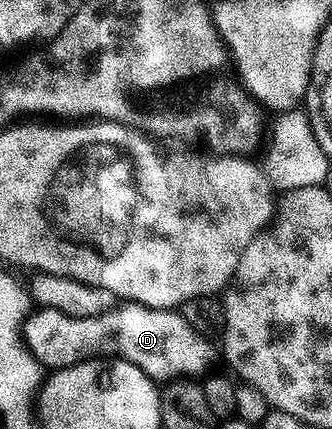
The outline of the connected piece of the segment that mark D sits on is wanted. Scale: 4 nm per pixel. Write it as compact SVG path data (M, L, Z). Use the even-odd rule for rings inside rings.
M135 303L121 304L110 312L90 319L78 319L62 311L37 308L24 318L22 341L32 357L48 371L65 369L93 359L121 357L137 365L157 383L183 377L195 378L203 374L212 361L213 342L194 331L194 327L186 323L183 312L147 309Z

